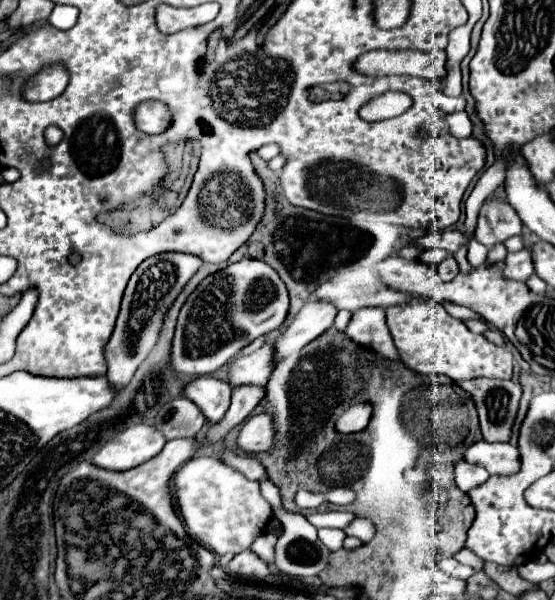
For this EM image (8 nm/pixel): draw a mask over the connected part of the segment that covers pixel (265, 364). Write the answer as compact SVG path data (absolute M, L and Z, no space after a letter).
M264 345L262 349L250 353L250 355L232 359L226 365L228 383L232 385L232 389L242 387L242 385L262 385L264 387L272 373L270 361L272 361L272 345Z

